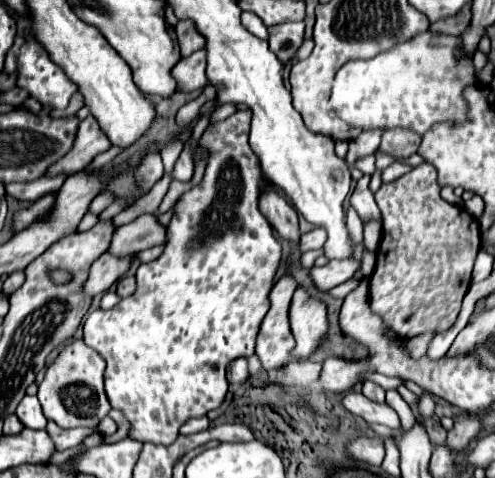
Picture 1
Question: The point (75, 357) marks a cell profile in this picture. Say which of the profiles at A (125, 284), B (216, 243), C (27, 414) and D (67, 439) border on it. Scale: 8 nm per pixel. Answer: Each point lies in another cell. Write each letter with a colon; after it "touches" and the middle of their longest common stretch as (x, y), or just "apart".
A: apart
B: touches (104, 369)
C: touches (41, 408)
D: touches (71, 427)

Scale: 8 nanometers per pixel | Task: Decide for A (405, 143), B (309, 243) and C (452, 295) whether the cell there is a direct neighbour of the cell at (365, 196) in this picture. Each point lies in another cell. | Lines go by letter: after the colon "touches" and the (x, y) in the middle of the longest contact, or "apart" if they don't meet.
A: apart
B: apart
C: touches (377, 207)

